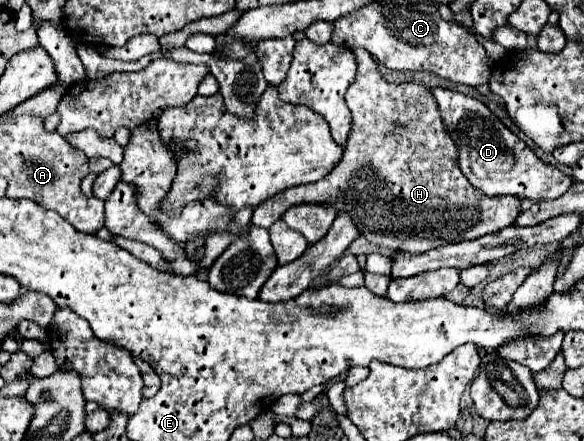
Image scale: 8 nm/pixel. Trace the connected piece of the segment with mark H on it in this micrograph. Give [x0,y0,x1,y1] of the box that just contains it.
[232,48,520,254]

